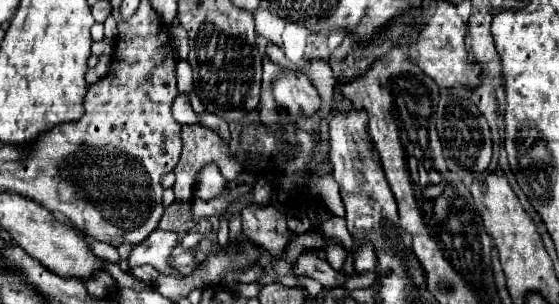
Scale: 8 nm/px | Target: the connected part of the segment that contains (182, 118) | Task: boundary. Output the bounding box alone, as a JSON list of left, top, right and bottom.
[172,95,198,125]

